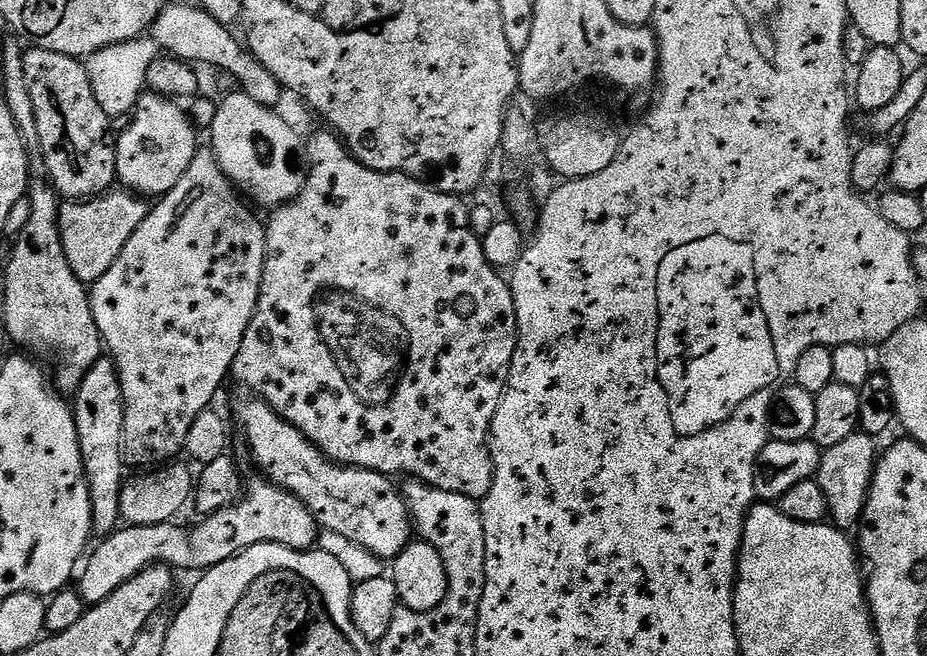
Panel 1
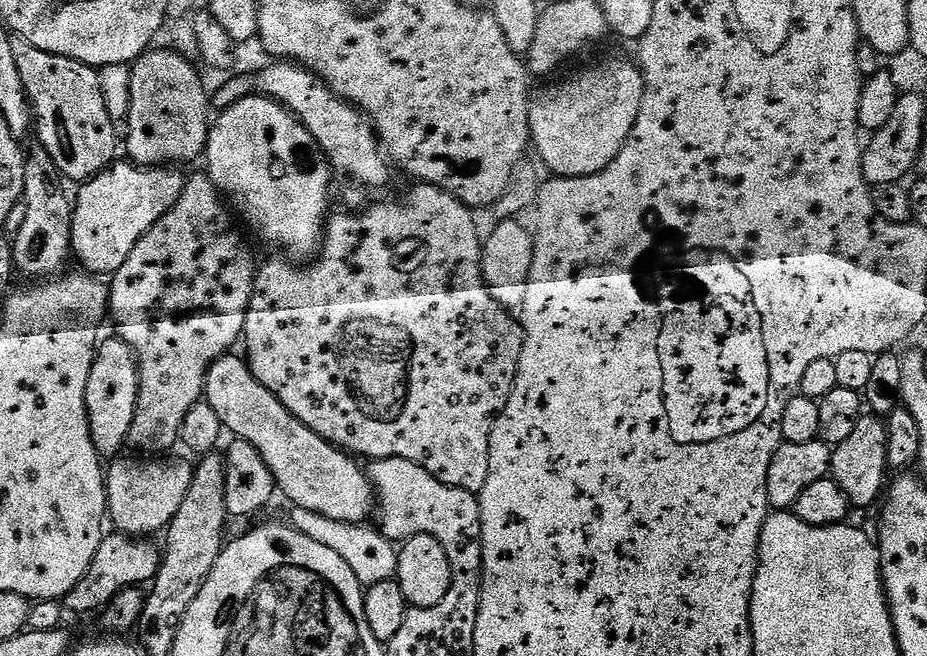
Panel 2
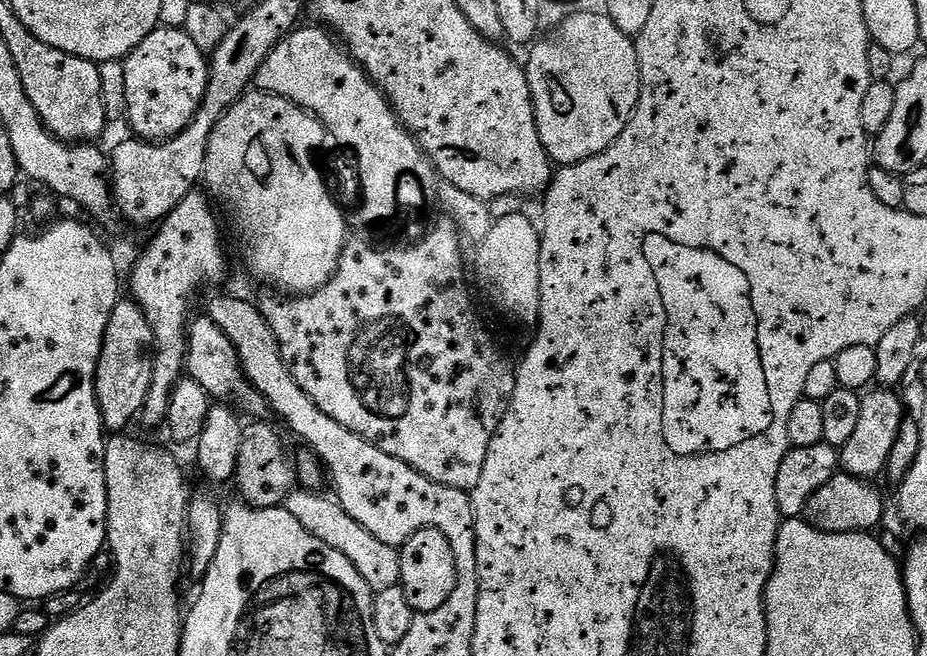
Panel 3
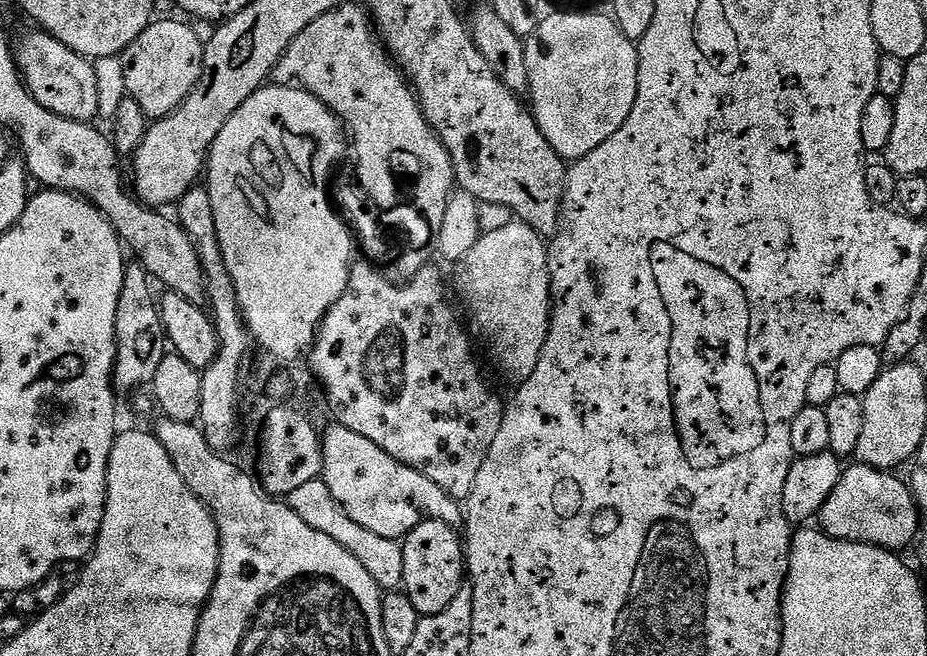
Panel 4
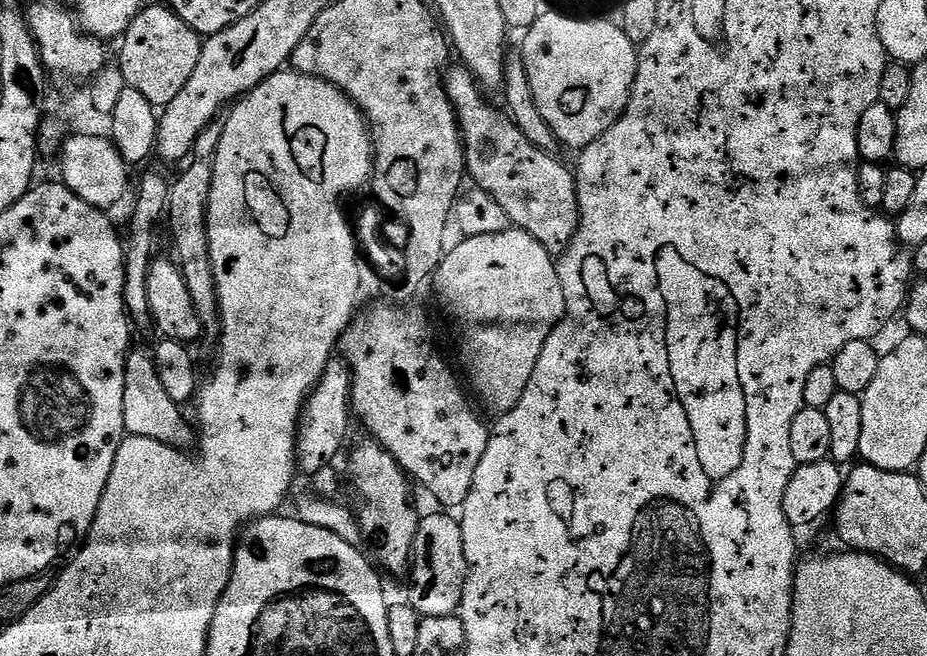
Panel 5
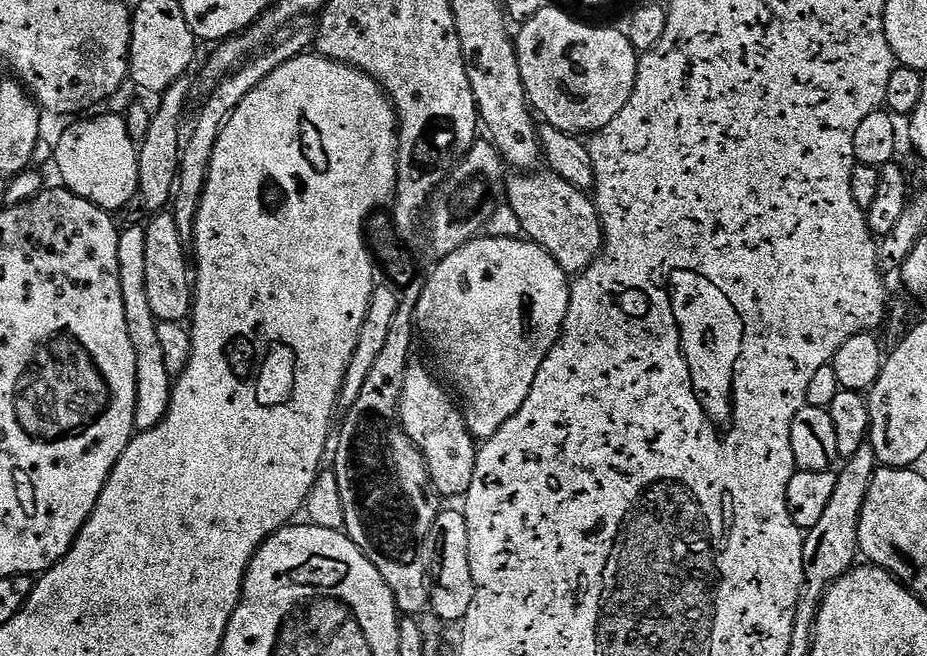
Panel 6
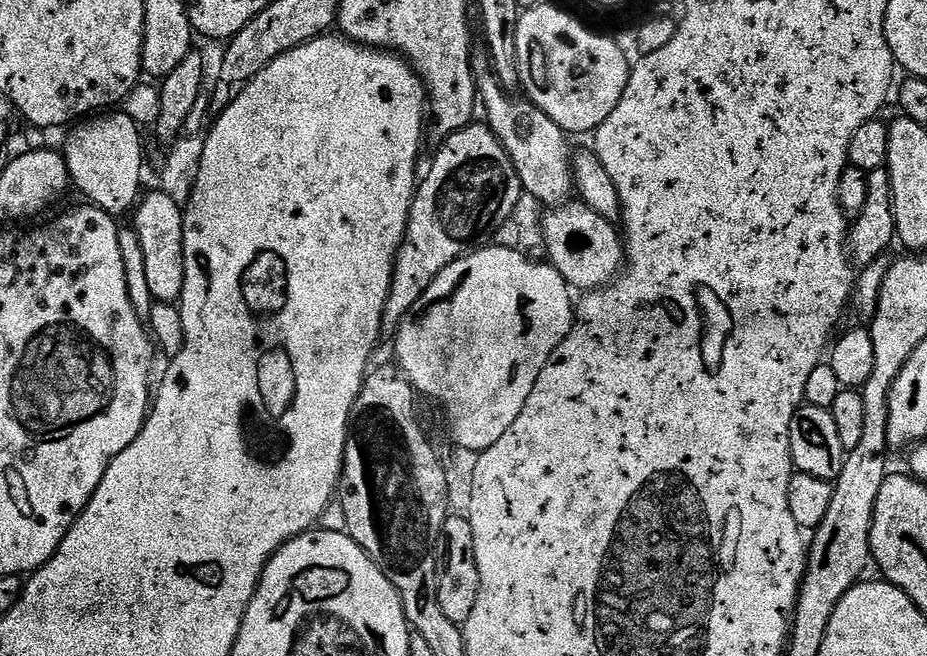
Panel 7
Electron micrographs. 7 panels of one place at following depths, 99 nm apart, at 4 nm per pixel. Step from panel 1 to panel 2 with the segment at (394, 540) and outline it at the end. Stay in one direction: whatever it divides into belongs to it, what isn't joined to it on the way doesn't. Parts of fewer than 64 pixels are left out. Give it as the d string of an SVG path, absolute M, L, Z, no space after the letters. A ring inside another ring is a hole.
M225 354L220 356L210 366L210 370L204 379L203 399L218 414L221 425L228 428L231 434L237 440L250 442L258 454L262 454L262 462L270 466L270 474L274 474L276 487L279 495L285 496L289 500L289 505L314 510L314 514L322 514L326 518L332 518L334 522L344 522L346 524L363 525L368 515L373 515L377 507L376 493L372 491L372 484L368 481L367 471L363 467L359 468L357 461L349 453L339 449L331 444L329 440L323 440L310 426L298 422L286 406L250 370L247 359L243 355L232 356L236 354Z

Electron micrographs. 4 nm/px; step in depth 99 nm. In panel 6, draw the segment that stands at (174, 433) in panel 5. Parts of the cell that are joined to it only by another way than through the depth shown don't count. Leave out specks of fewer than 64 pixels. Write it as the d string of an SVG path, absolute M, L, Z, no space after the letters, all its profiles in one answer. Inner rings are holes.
M132 224L121 231L118 238L118 278L122 286L122 306L126 309L126 330L130 330L130 343L136 355L136 426L137 429L155 428L164 421L168 407L172 405L172 385L174 378L166 370L166 357L162 355L162 342L158 338L158 321L146 295L146 234L145 225Z

